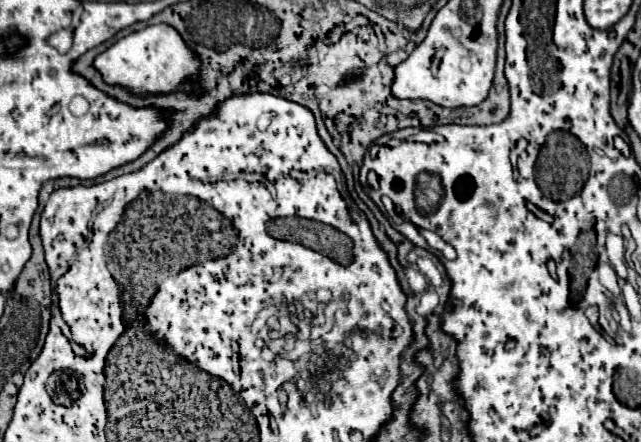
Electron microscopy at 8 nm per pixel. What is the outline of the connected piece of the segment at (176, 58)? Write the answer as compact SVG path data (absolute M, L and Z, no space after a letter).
M155 24L139 32L133 32L115 42L95 60L95 68L103 74L103 80L107 84L125 86L135 94L167 94L173 90L187 90L187 92L199 90L197 82L181 82L189 74L197 76L199 66L201 62L197 54L183 42L179 32L169 24Z

